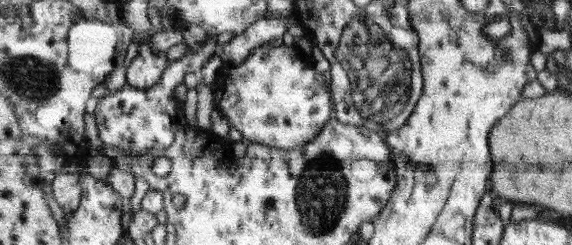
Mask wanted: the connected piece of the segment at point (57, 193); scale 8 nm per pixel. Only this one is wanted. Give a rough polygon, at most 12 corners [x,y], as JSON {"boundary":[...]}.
{"boundary":[[56,173],[53,198],[65,214],[80,208],[79,173]]}

